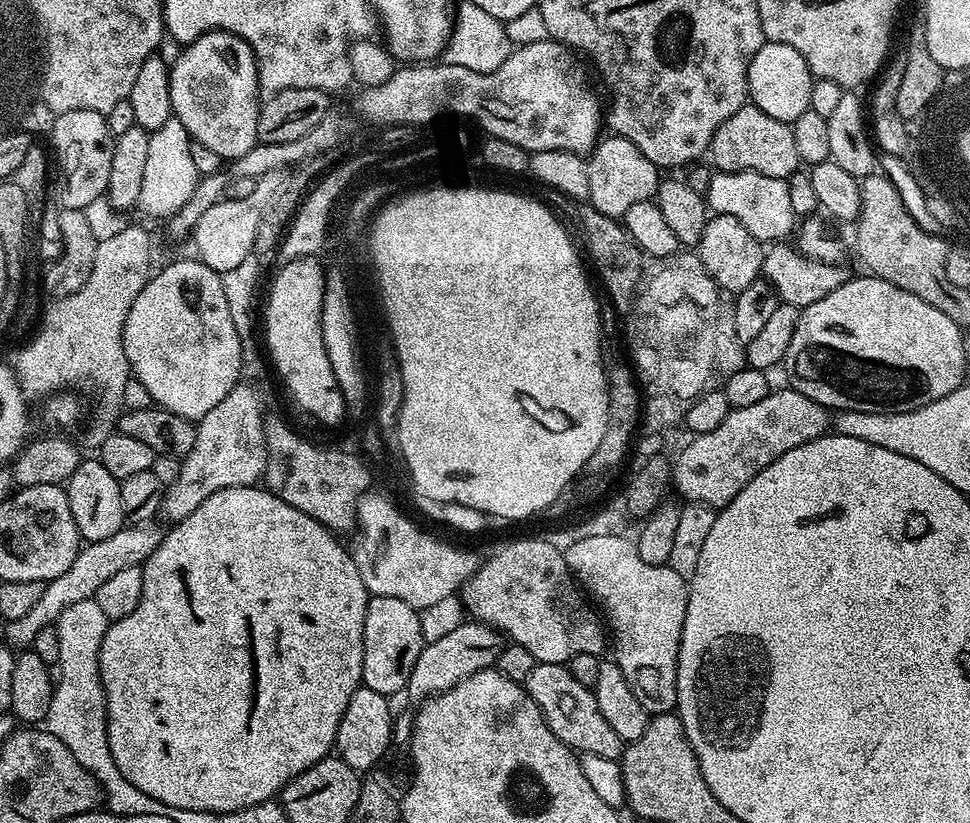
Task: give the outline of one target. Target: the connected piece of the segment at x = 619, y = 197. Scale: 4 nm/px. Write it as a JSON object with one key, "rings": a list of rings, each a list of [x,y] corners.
{"rings":[[[605,135],[597,143],[587,157],[590,170],[590,194],[587,203],[591,204],[602,214],[622,218],[630,206],[638,202],[646,202],[656,195],[656,188],[662,179],[661,169],[657,168],[634,142],[621,136]]]}

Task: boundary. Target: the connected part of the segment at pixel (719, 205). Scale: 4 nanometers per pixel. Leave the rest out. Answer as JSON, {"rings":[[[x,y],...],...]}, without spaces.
{"rings":[[[754,170],[713,171],[708,177],[706,203],[709,213],[738,218],[738,222],[742,222],[742,226],[746,226],[746,230],[750,230],[750,234],[754,234],[754,238],[761,242],[787,241],[798,224],[790,203],[788,181],[770,178],[770,174],[758,174]]]}

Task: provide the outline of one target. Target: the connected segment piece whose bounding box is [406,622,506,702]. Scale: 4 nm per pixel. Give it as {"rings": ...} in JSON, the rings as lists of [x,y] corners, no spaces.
{"rings":[[[479,622],[460,624],[458,630],[438,638],[438,642],[425,643],[422,654],[418,654],[418,662],[414,662],[414,670],[410,670],[406,696],[416,700],[415,702],[423,702],[430,696],[436,696],[440,692],[458,686],[458,682],[470,678],[470,674],[478,674],[484,668],[493,667],[498,654],[502,654],[505,643],[505,637],[493,630],[489,624]]]}

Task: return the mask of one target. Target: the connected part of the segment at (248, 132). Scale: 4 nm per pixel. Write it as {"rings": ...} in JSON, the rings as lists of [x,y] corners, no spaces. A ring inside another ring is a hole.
{"rings":[[[213,30],[183,45],[168,74],[175,119],[186,126],[193,141],[202,143],[225,161],[246,154],[258,143],[258,114],[262,103],[256,55],[232,32]]]}

